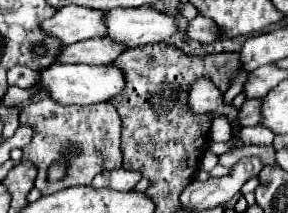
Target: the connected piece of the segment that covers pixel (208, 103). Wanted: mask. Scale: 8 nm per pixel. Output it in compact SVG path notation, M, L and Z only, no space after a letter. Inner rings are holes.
M201 76L191 84L187 106L193 114L207 114L211 120L225 116L227 122L231 124L231 138L239 136L241 132L239 108L235 108L233 104L227 104L223 100L221 90L209 78Z

